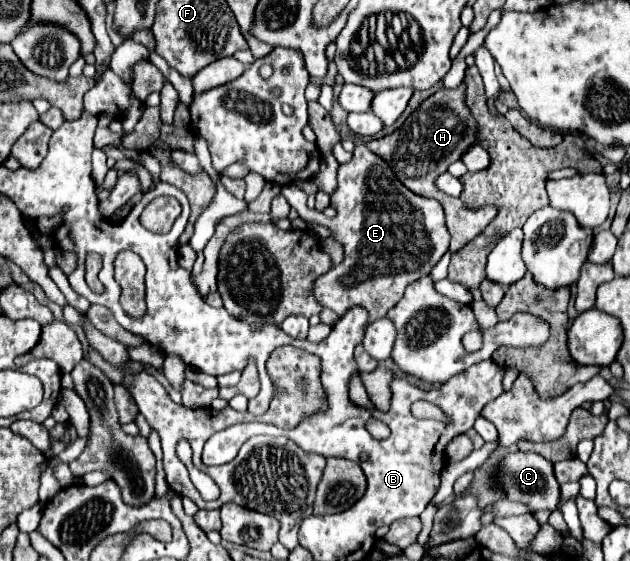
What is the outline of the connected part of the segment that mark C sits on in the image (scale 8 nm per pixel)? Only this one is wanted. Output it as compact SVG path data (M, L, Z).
M512 452L500 464L500 484L508 494L508 500L518 500L536 510L556 510L560 502L560 486L554 478L552 464L536 452Z

